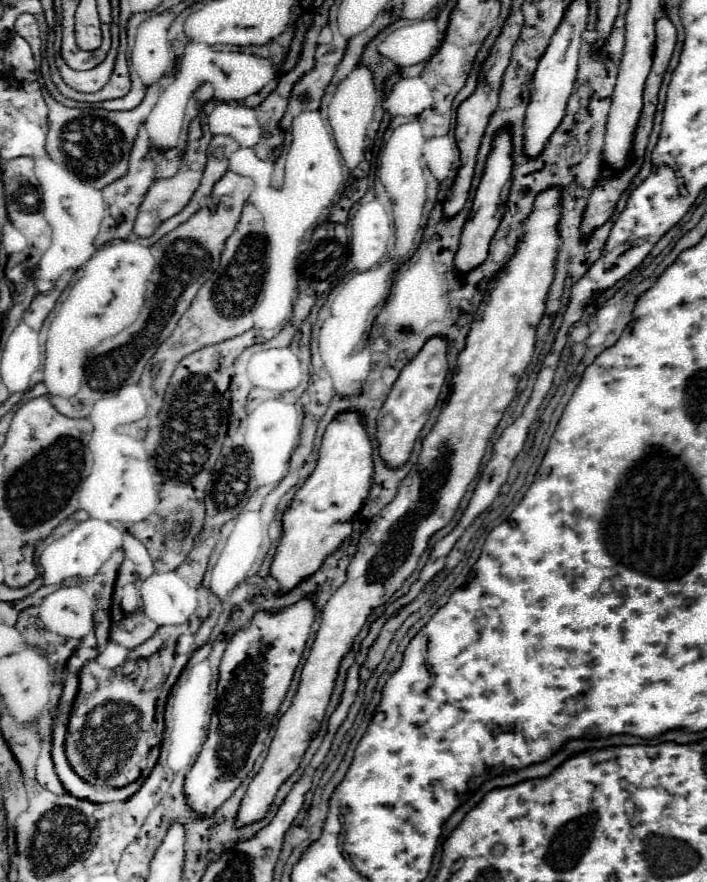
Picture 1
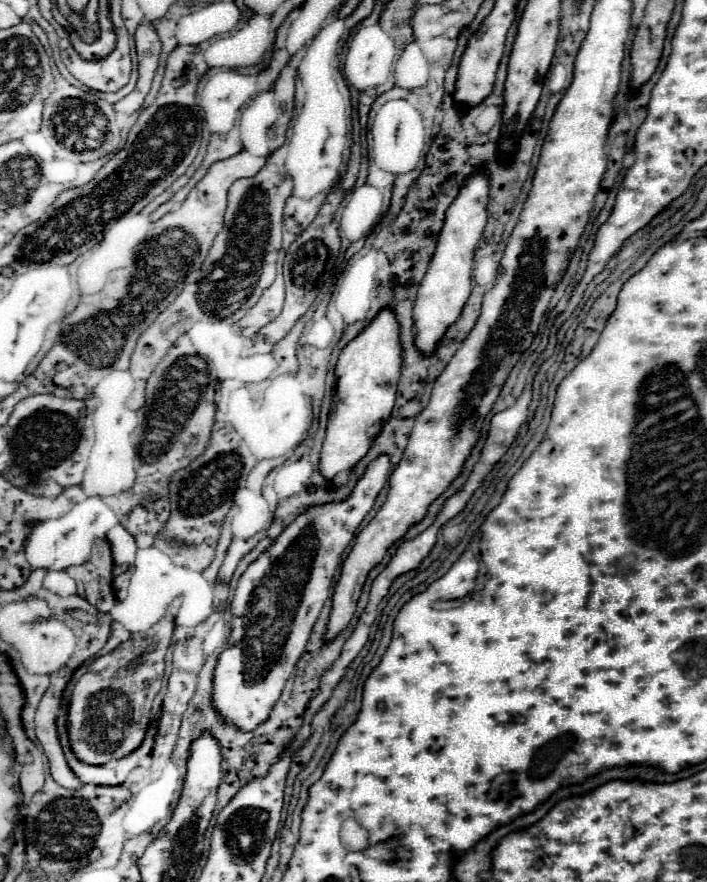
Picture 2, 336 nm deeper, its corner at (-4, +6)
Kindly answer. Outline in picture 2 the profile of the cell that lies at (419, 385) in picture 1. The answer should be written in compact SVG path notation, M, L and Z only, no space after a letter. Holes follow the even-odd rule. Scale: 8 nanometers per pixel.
M477 173L467 177L465 185L459 191L459 197L451 203L445 225L437 239L437 249L433 253L431 265L421 281L415 311L413 311L413 325L417 329L415 345L421 357L431 357L443 341L447 329L461 317L461 311L471 295L471 269L473 269L473 251L481 239L483 227L487 223L487 201L489 201L489 181L485 173Z

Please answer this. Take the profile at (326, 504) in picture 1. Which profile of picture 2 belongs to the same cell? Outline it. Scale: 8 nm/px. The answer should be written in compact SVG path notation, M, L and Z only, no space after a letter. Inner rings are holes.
M383 309L363 333L359 333L339 355L335 377L337 391L333 397L327 437L321 449L319 471L321 475L333 483L339 471L351 471L361 457L369 451L373 439L381 433L385 421L389 419L397 381L401 375L401 345L399 345L399 323L389 309Z

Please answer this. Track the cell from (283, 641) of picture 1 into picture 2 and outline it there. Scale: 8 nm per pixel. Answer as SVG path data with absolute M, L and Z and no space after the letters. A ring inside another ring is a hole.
M389 457L375 459L367 473L357 481L353 495L341 503L329 503L323 507L311 507L301 513L277 539L275 543L257 559L253 561L247 571L241 575L239 585L235 589L235 597L231 601L231 637L229 647L219 655L217 669L213 671L213 709L221 713L221 721L229 721L229 725L241 729L243 733L253 731L257 725L269 719L273 705L277 703L285 681L295 669L295 663L305 651L307 639L311 635L313 623L323 609L329 589L333 585L335 569L341 561L343 551L351 543L357 527L371 511L377 493L389 479Z

